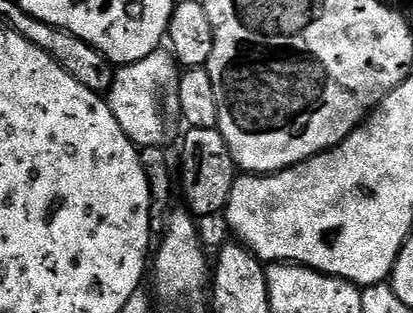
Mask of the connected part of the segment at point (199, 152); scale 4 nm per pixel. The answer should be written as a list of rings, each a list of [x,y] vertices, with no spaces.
[[[199,127],[198,129],[186,128],[184,130],[185,138],[181,141],[181,169],[179,165],[179,193],[185,196],[188,212],[192,213],[194,218],[213,217],[224,214],[231,199],[231,187],[237,182],[239,170],[231,151],[227,147],[227,139],[223,139],[220,129],[208,129]]]

